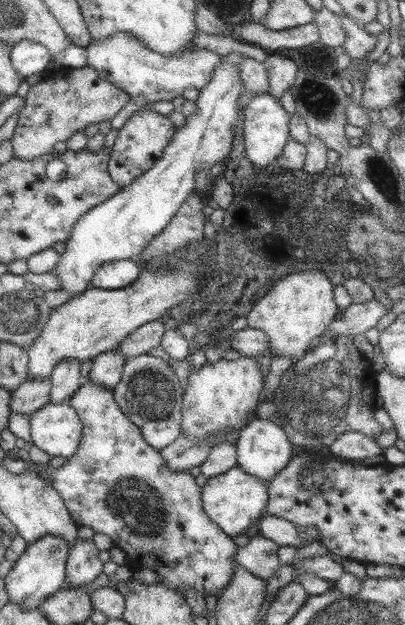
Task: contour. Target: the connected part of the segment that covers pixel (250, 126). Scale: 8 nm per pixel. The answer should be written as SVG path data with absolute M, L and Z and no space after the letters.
M268 93L254 95L243 109L244 113L239 128L243 135L244 155L252 166L263 168L275 162L287 144L289 114L279 106L279 100L275 100L275 97Z

